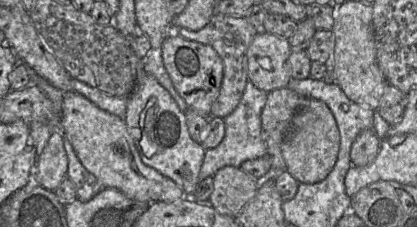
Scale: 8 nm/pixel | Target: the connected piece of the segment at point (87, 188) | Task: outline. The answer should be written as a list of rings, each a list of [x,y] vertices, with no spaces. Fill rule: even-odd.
[[[66,134],[63,138],[68,156],[67,177],[75,185],[77,199],[81,202],[88,202],[104,188],[98,179],[82,165]]]

